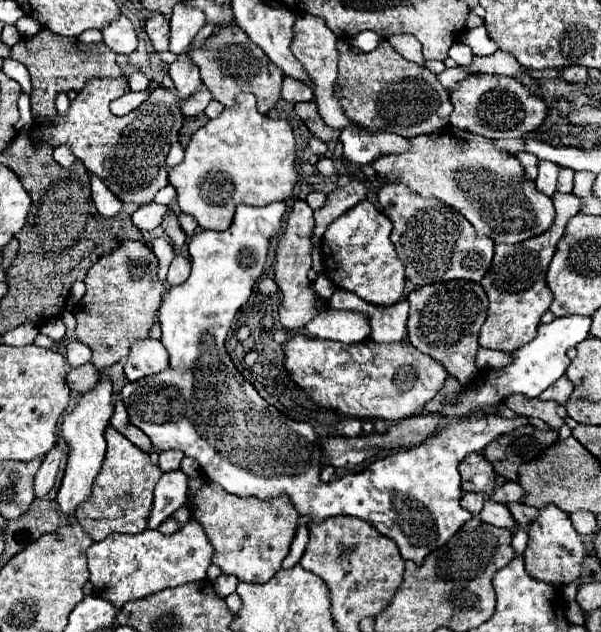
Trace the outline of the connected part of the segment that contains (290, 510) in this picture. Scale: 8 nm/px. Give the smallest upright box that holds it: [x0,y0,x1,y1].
[190,479,300,583]

